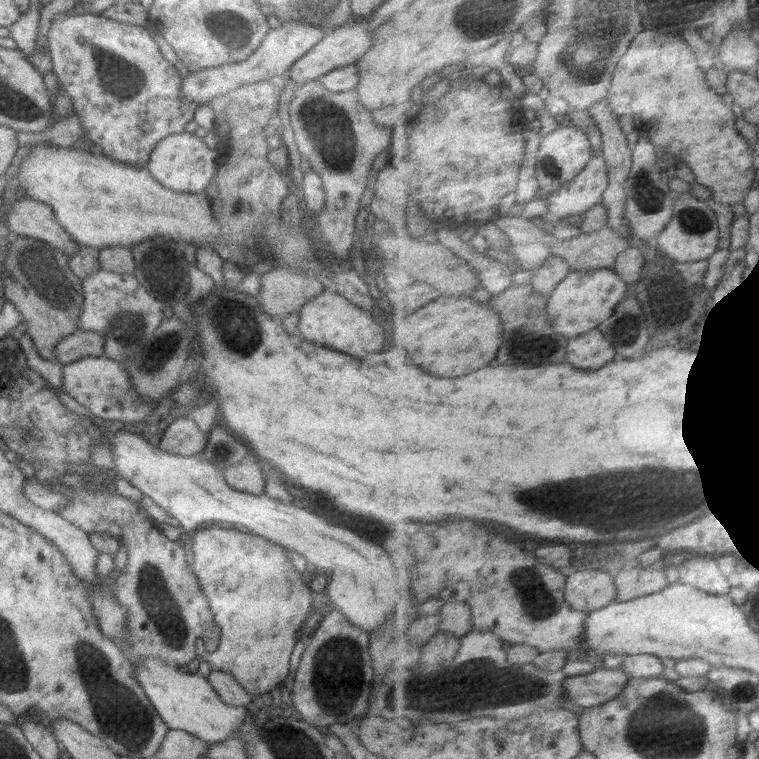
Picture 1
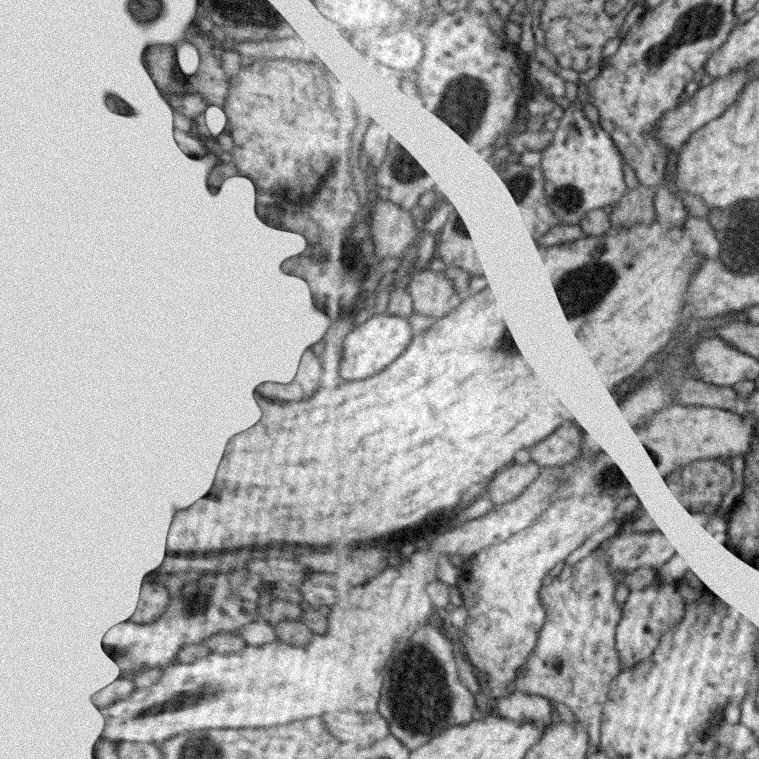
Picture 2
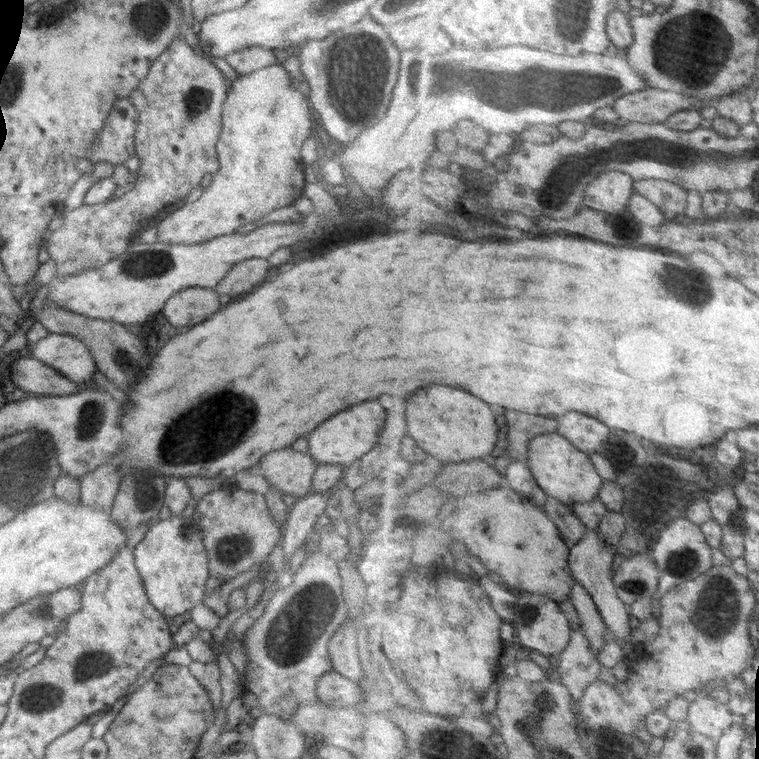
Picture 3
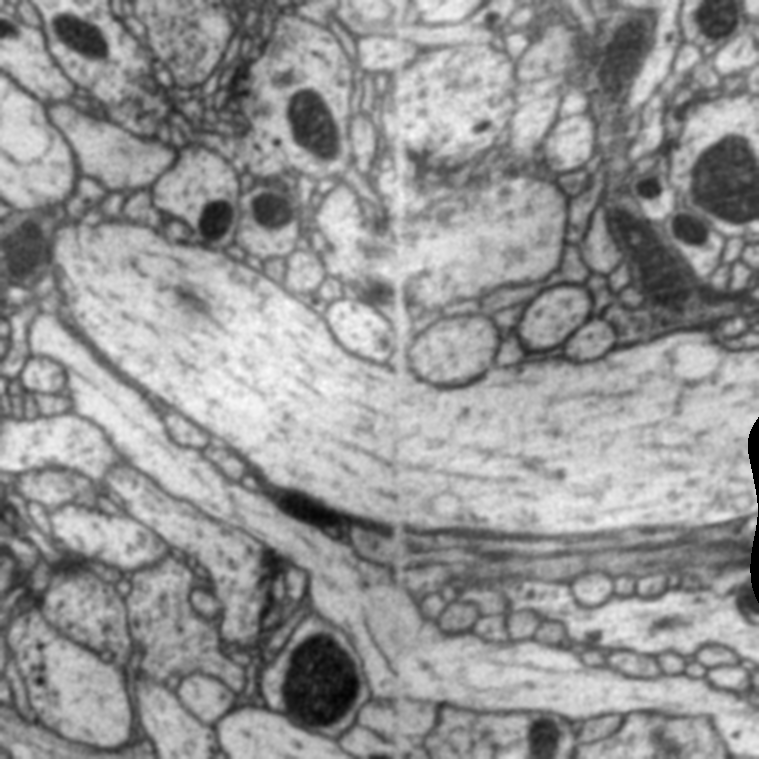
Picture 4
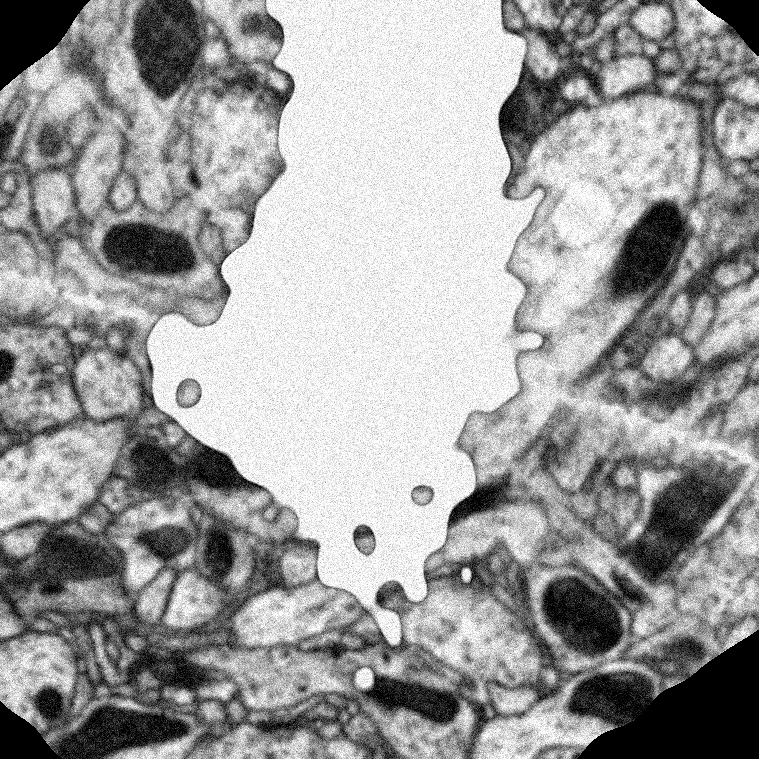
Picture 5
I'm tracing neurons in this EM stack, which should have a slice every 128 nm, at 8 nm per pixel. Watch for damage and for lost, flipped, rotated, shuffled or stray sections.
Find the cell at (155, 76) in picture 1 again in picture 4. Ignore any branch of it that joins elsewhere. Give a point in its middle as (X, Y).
(94, 48)

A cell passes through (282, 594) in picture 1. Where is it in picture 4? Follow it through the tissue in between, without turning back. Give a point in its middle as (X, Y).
(240, 569)

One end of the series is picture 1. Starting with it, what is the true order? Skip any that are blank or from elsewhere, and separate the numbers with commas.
1, 5, 3, 2, 4

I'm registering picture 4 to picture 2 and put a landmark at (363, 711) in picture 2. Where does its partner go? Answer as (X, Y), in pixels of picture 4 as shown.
(387, 705)

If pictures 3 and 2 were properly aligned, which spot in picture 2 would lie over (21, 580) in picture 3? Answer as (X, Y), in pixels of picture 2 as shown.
(732, 137)

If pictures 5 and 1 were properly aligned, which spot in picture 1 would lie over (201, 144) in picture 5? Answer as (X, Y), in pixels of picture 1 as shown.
(439, 99)

